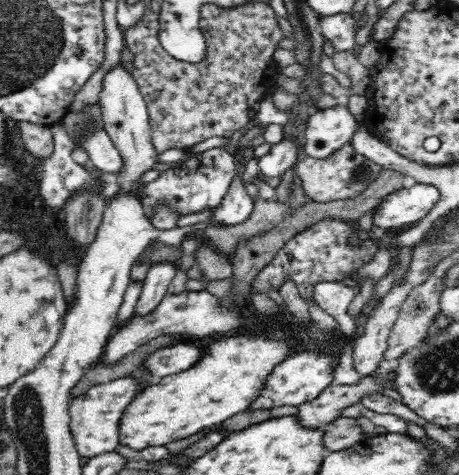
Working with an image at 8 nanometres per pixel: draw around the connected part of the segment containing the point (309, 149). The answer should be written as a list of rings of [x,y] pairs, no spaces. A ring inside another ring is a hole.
[[[344,106],[324,109],[314,114],[306,128],[304,152],[315,159],[325,159],[348,143],[354,131],[363,128]]]

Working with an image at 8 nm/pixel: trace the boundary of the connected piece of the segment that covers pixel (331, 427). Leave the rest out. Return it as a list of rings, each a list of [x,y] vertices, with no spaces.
[[[338,417],[324,426],[324,445],[331,452],[352,447],[365,437],[367,436],[356,417]]]

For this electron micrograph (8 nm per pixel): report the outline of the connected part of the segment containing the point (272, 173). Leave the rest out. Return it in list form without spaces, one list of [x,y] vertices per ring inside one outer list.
[[[281,140],[273,145],[268,154],[259,158],[258,168],[263,180],[279,178],[285,170],[293,164],[297,155],[295,142],[291,140]]]

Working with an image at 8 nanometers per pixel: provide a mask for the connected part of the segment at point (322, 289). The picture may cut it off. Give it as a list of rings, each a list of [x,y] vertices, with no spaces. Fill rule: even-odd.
[[[324,281],[314,285],[313,298],[318,306],[327,312],[338,324],[338,331],[351,338],[355,332],[355,324],[348,313],[348,306],[354,300],[356,288],[348,288],[340,281]]]

